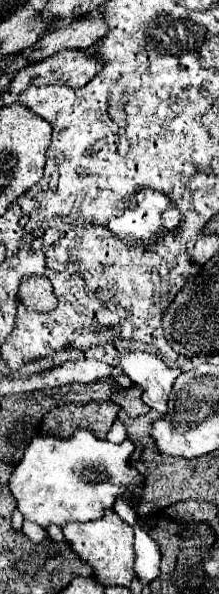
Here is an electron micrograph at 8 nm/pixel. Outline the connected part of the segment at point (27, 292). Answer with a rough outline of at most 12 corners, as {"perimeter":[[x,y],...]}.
{"perimeter":[[47,277],[25,279],[17,299],[39,313],[53,311],[57,297]]}

